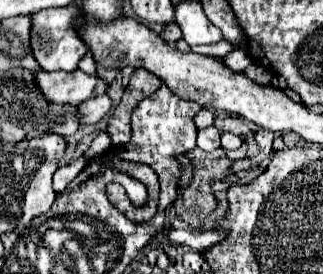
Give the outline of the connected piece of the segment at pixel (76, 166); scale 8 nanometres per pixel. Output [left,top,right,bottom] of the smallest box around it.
[54,156,88,193]

